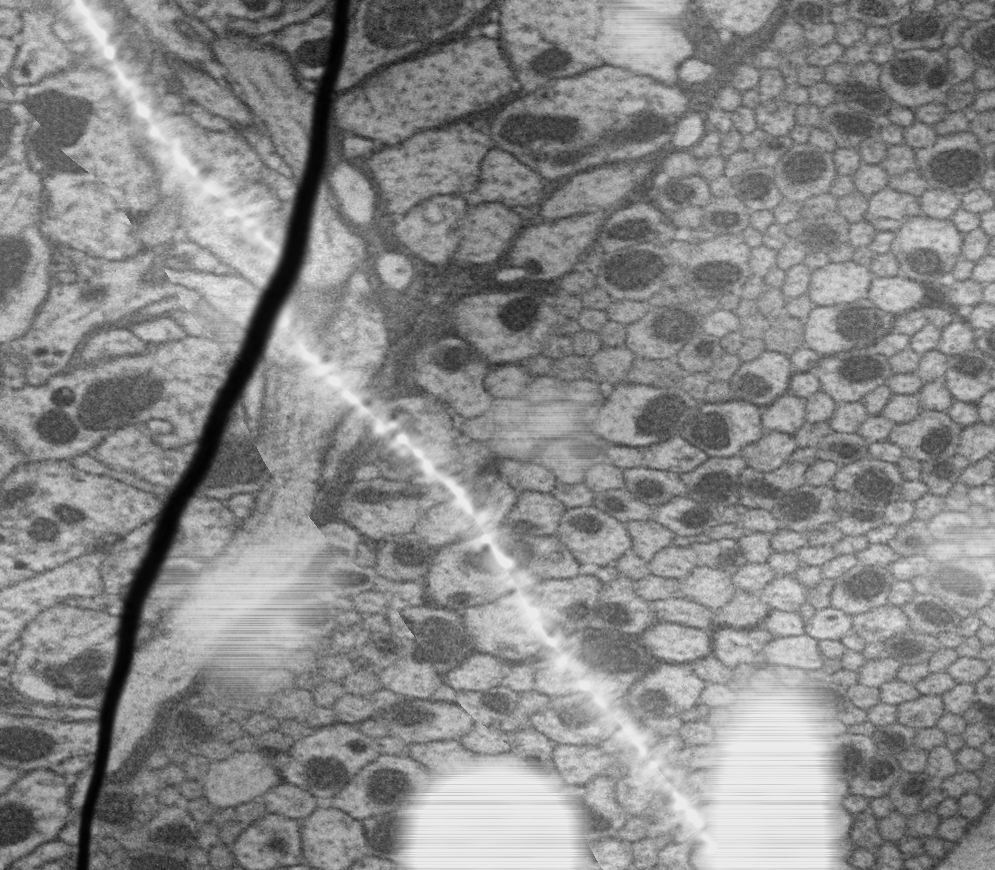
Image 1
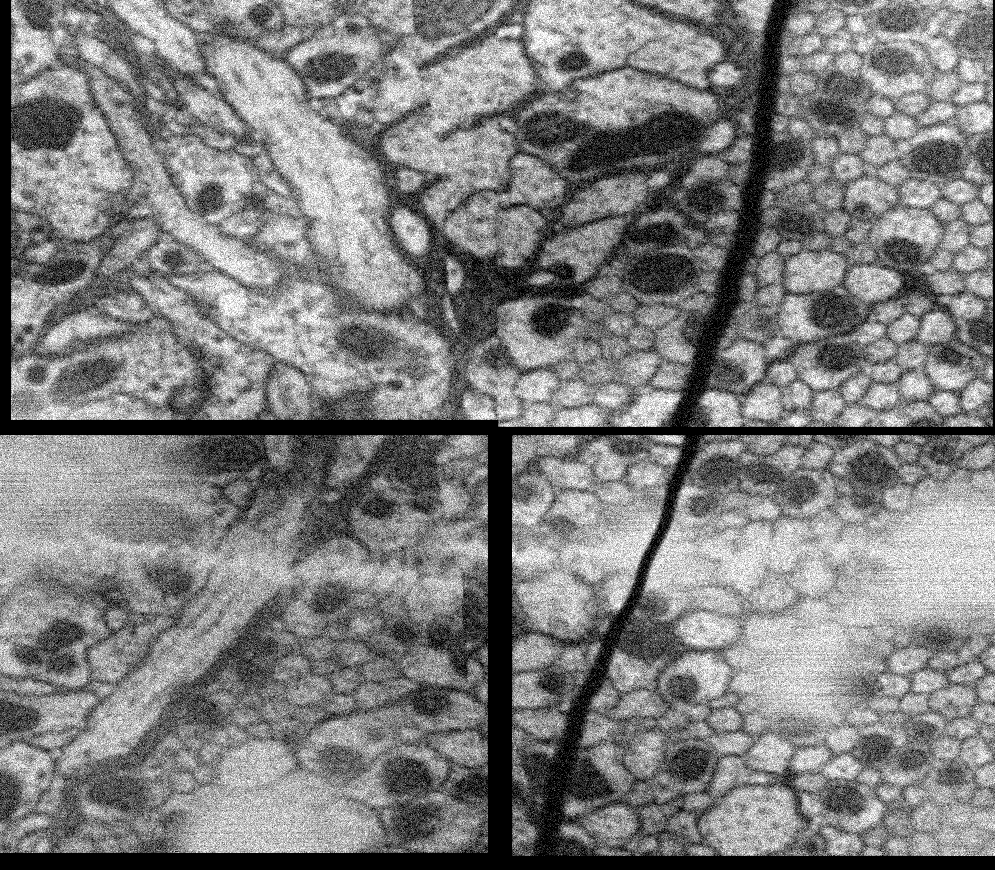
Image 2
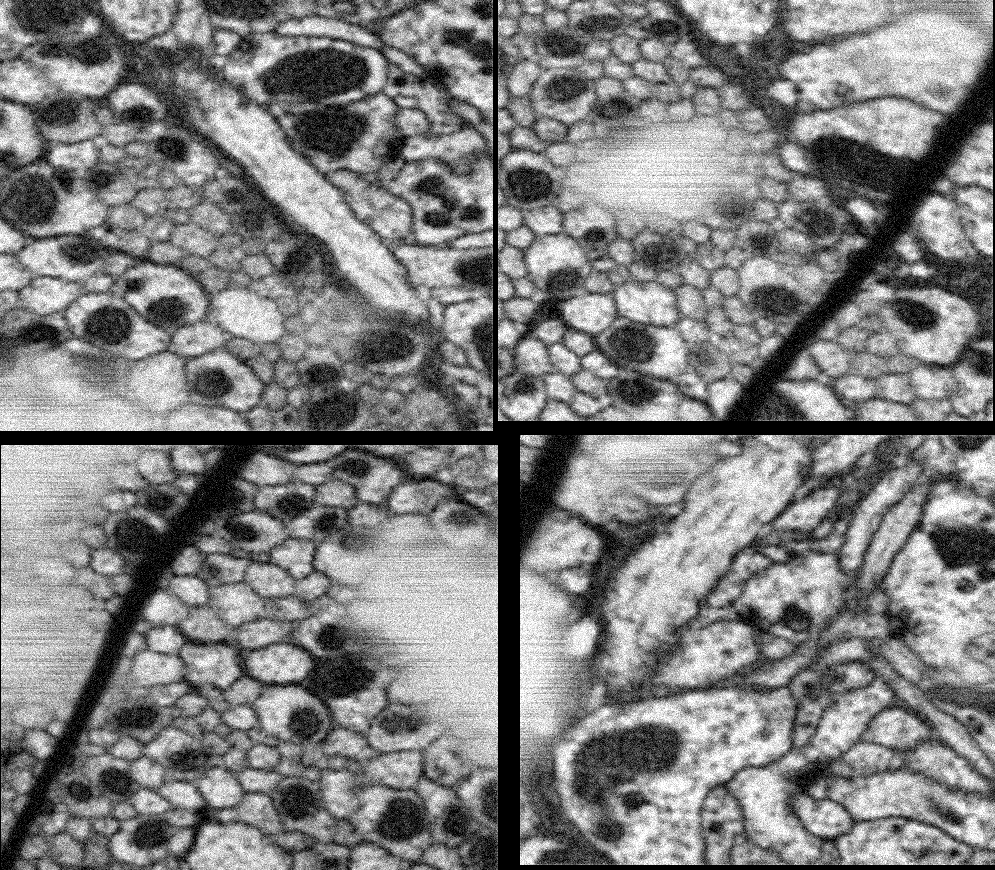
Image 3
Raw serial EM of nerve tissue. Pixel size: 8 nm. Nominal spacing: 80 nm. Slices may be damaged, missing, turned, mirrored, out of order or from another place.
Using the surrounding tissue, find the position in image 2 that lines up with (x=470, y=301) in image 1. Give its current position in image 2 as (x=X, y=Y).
(x=504, y=307)

